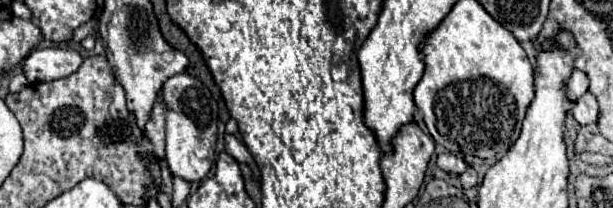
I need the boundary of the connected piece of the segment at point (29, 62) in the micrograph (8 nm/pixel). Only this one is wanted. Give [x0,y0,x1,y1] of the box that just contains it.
[22,45,82,83]

